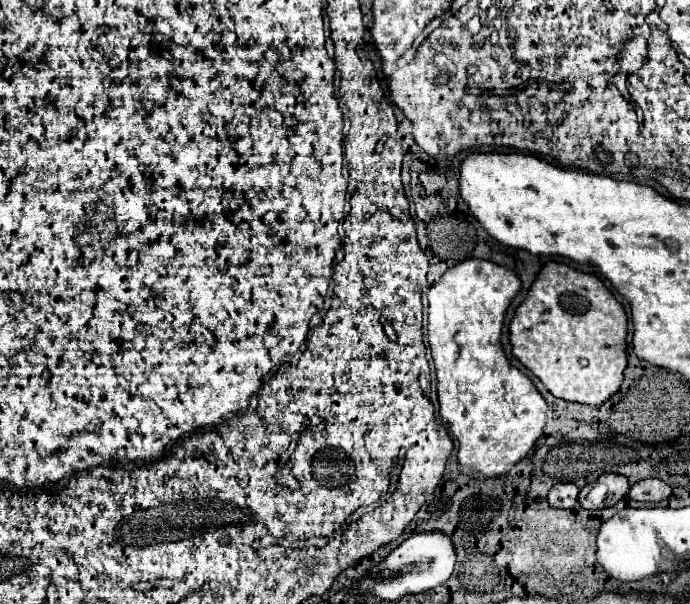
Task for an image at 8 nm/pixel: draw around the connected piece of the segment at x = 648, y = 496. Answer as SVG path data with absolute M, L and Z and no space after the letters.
M643 479L637 481L627 497L633 501L643 501L643 503L659 503L663 499L667 499L671 495L671 487L667 483L663 483L661 479Z

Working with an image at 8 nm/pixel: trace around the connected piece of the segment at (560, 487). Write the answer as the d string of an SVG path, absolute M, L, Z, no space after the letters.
M557 483L551 487L547 501L555 509L569 509L577 503L577 495L579 495L579 489L573 483Z

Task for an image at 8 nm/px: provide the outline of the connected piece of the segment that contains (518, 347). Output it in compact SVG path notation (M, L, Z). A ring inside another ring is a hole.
M547 263L509 325L513 355L559 399L601 405L613 397L627 367L627 315L623 305L591 273Z

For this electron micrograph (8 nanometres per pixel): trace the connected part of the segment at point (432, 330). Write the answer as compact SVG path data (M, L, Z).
M475 257L447 269L439 283L429 291L429 345L437 375L439 413L443 421L449 421L447 425L459 441L459 469L477 471L483 477L499 477L507 473L529 453L545 427L545 399L531 379L511 365L501 345L505 313L519 291L521 279L511 269Z

